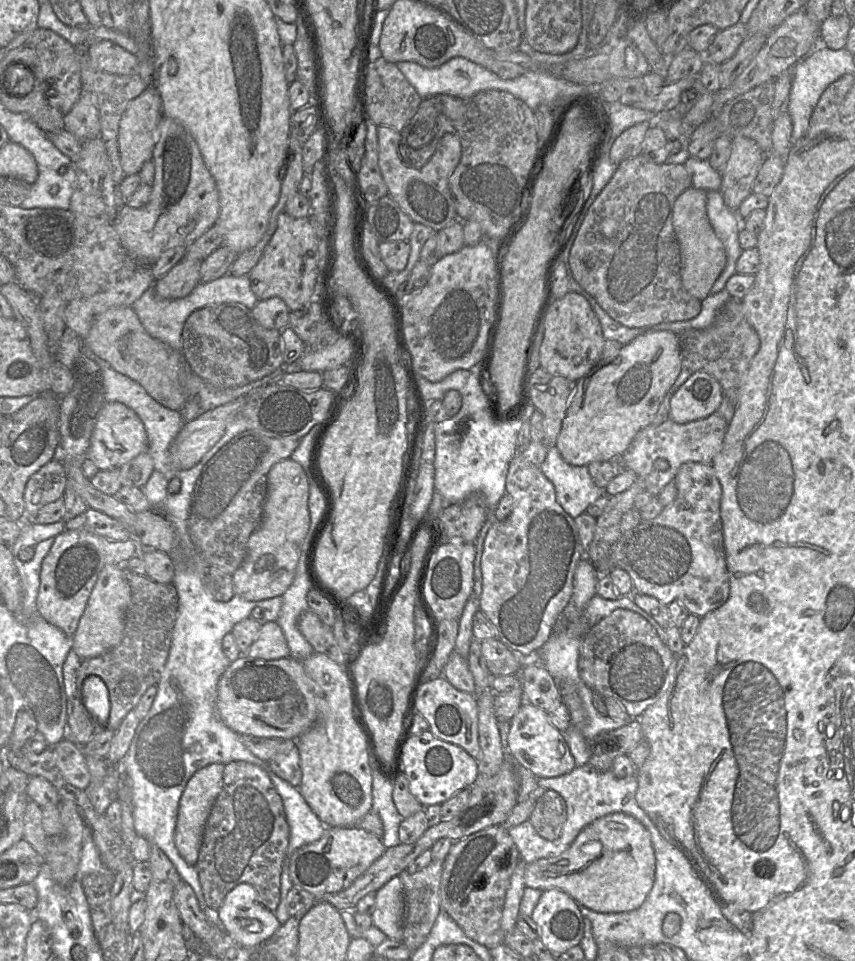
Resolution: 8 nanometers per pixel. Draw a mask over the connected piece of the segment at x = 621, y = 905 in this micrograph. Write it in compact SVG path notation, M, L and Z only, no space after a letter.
M615 812L585 826L560 855L525 863L527 887L560 889L578 905L601 913L628 912L639 908L655 880L655 855L649 831L631 815Z

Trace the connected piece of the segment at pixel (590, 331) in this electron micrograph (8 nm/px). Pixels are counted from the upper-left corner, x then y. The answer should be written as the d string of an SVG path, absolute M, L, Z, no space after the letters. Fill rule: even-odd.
M569 291L554 299L545 314L540 367L552 375L578 381L601 361L605 341L599 319L589 302L579 293Z

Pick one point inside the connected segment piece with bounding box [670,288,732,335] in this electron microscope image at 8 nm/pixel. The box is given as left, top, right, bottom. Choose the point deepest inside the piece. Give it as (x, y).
(710, 306)

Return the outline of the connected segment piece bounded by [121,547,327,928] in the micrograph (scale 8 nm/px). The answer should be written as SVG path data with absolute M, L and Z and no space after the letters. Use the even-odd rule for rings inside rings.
M181 547L179 554L175 551L171 557L175 564L175 573L172 584L178 592L178 611L175 626L172 633L172 641L168 658L162 675L156 684L157 694L152 707L145 718L140 721L132 740L131 746L121 761L122 775L125 775L131 782L133 794L133 818L134 826L138 836L147 839L150 843L158 846L175 865L181 879L188 883L195 892L200 908L206 917L215 925L223 927L219 918L218 910L210 908L205 903L204 894L199 880L196 866L189 865L178 852L175 845L175 830L178 820L179 804L181 796L188 781L200 769L213 763L228 764L234 761L245 761L261 767L267 772L275 788L280 794L287 821L290 829L289 844L282 865L280 903L274 912L279 923L285 924L290 918L287 911L287 896L294 886L290 873L290 860L292 855L300 847L319 840L325 833L327 826L319 819L306 802L300 790L289 782L280 778L270 767L269 761L264 761L255 756L242 742L238 733L230 729L218 716L216 710L217 686L222 674L231 664L231 661L223 652L223 638L232 632L233 627L243 619L249 618L251 611L262 608L264 615L261 624L276 622L282 607L282 596L273 597L260 601L247 601L235 595L228 602L217 601L207 590L203 583L206 574L202 557L198 550L193 557L190 557Z

